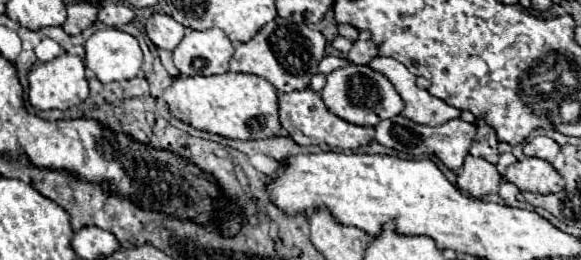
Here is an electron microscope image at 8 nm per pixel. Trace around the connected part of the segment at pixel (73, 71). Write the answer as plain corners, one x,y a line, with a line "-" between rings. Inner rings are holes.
64,53
48,63
38,63
32,67
28,75
30,91
28,101
34,109
48,111
48,109
68,109
72,105
82,103
88,97
88,81
84,75
84,59
80,55

